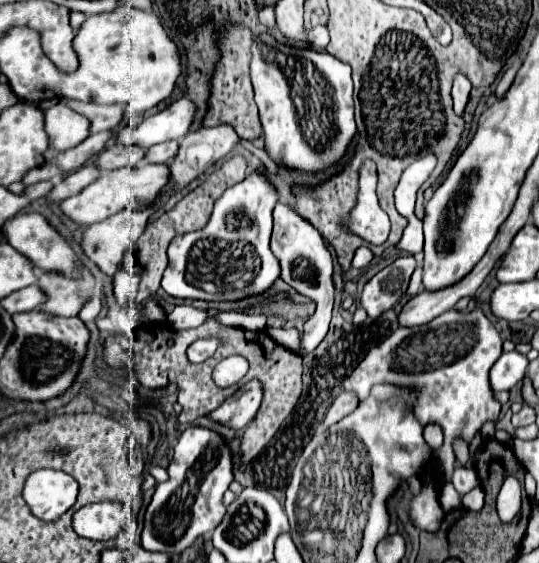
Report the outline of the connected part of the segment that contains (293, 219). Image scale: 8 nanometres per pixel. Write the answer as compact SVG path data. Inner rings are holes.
M290 206L274 208L274 228L270 236L270 250L280 262L282 280L296 288L300 294L312 298L316 302L316 312L304 324L302 346L306 352L314 352L316 346L324 340L330 324L330 314L334 306L334 286L332 286L332 254L328 252L322 236L314 226L310 226L304 218L300 218Z

